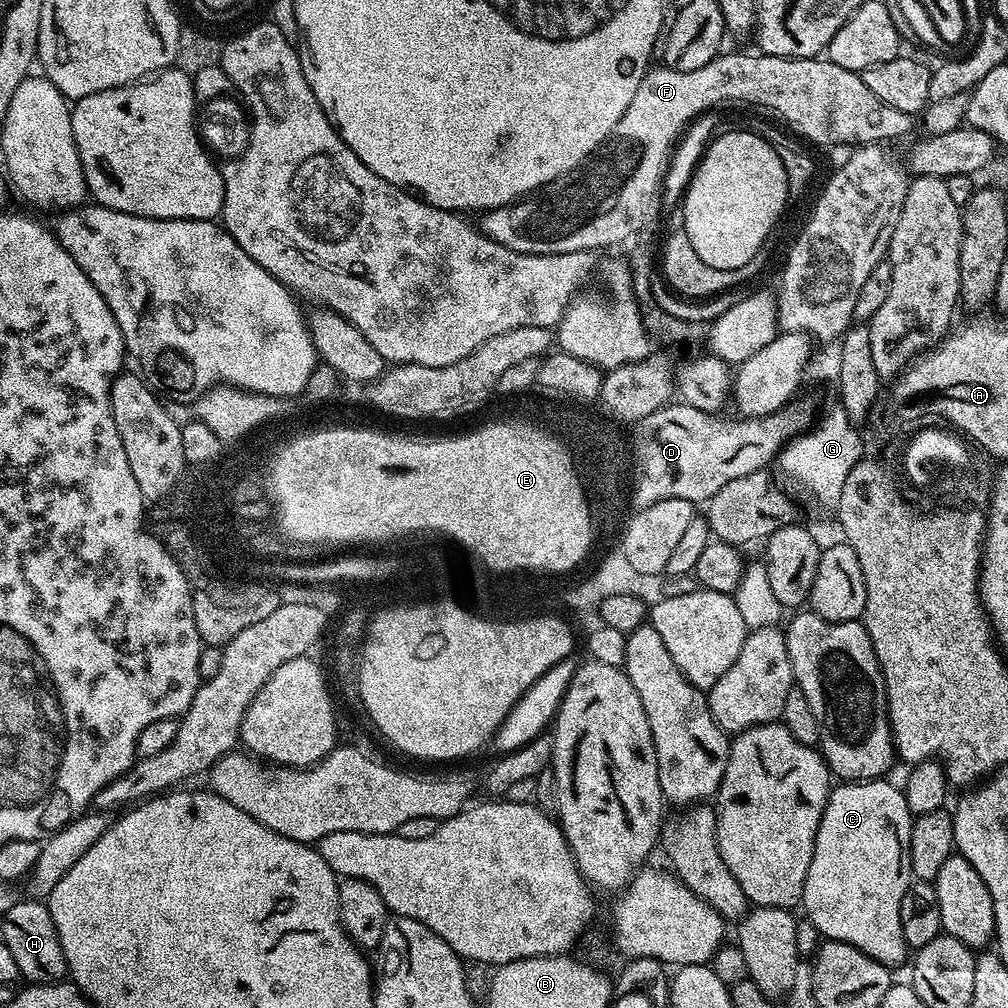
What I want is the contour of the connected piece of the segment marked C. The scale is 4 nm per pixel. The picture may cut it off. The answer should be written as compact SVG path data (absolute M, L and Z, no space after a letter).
M887 779L840 782L828 796L828 805L822 814L818 834L814 842L814 854L804 883L804 899L807 919L824 940L846 942L862 954L882 962L893 970L907 961L910 949L902 934L900 903L914 877L910 866L910 830L914 819L903 791Z

